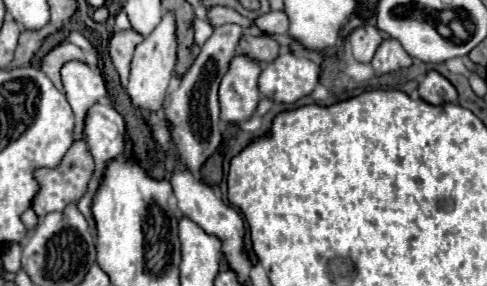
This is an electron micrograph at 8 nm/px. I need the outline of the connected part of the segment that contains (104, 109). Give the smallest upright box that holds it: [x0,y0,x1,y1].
[78,102,125,236]

